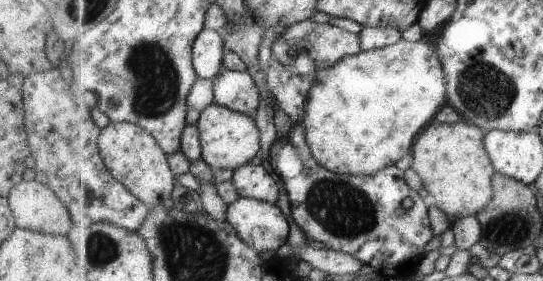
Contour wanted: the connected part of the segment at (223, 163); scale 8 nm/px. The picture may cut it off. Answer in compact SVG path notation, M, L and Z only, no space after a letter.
M214 102L201 111L197 126L201 133L203 159L191 161L192 165L188 172L198 181L215 183L213 177L215 170L236 171L260 154L260 131L252 115L234 111Z

